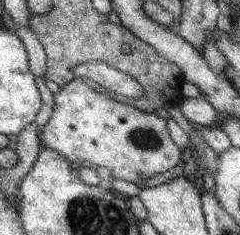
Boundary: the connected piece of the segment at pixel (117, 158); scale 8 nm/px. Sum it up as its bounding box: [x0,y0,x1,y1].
[42,77,180,185]

